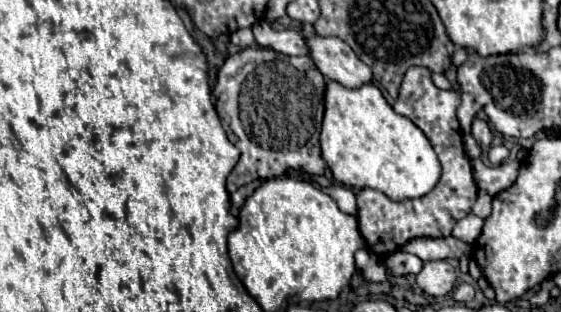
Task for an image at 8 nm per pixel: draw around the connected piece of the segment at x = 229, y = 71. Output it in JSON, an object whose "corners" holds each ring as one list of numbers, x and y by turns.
{"corners":[[245,48,245,50,231,54,225,60,225,64,217,72,215,86,213,86,213,94,217,98,215,106,217,106,217,114,223,122,223,128,227,132,229,140,241,150,241,158,227,178,229,192,235,192,243,184,249,184,259,178,289,176,291,170,295,170,301,180,307,180,315,188,321,188,313,180,313,176,325,172,325,162,321,160,321,152,319,152,319,128,321,128,321,118,323,118,323,90,325,90,325,78,311,64,309,56,277,56,275,52,269,52,269,50]]}

